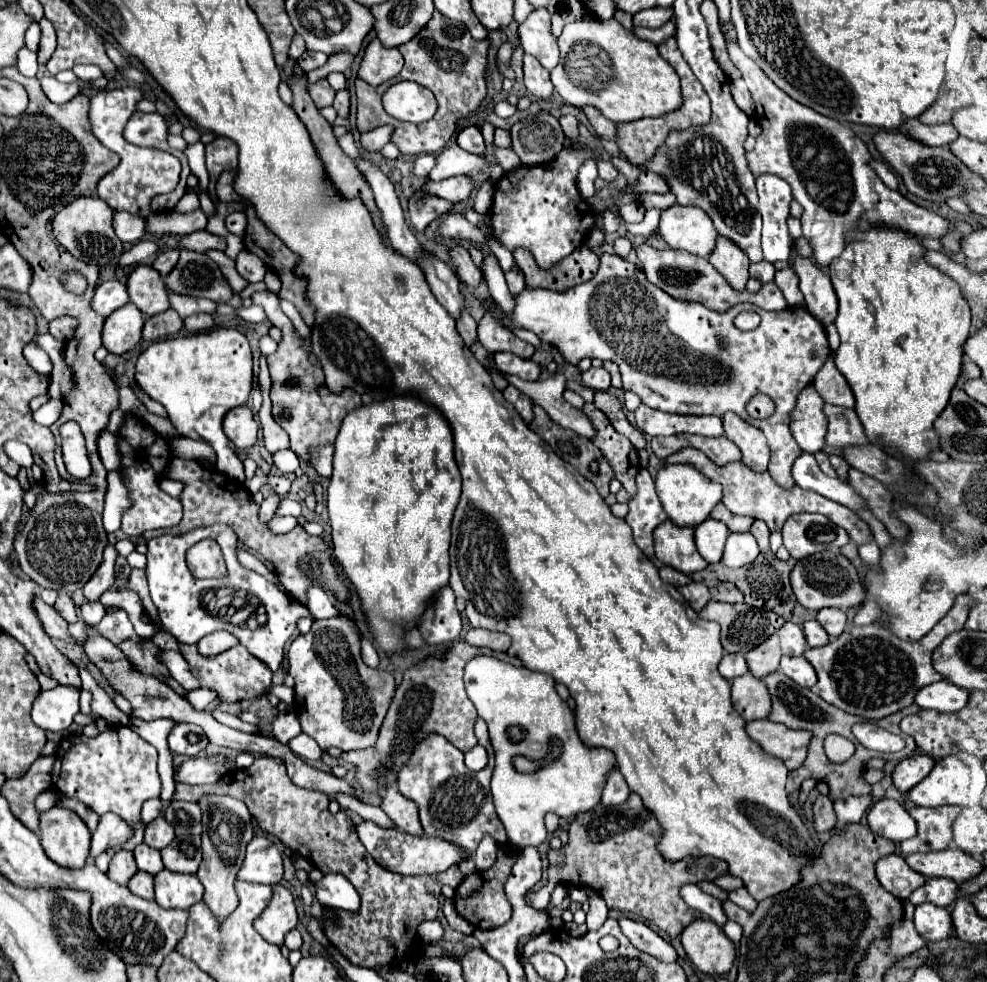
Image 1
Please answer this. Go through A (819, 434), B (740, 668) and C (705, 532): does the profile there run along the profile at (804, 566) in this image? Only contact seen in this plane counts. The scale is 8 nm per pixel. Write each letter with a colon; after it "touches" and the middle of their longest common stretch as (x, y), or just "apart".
A: apart
B: apart
C: apart

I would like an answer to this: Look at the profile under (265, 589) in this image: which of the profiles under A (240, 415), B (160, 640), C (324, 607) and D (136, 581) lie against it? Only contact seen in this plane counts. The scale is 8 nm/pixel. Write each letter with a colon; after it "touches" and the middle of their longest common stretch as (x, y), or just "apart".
A: apart
B: touches (170, 635)
C: touches (311, 612)
D: touches (150, 596)

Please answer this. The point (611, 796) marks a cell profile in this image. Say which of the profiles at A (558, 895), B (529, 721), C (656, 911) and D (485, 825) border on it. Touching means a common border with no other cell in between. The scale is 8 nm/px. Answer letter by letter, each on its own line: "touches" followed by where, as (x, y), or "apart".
A: apart
B: touches (605, 784)
C: touches (615, 806)
D: apart

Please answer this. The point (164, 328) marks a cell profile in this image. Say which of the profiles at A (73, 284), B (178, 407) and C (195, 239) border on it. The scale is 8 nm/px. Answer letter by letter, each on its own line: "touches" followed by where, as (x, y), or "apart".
A: apart
B: touches (166, 338)
C: apart

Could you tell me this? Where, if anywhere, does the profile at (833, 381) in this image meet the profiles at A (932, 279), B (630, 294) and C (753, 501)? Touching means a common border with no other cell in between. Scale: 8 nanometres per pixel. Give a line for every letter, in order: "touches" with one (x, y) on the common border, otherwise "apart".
A: touches (846, 381)
B: touches (820, 369)
C: apart

